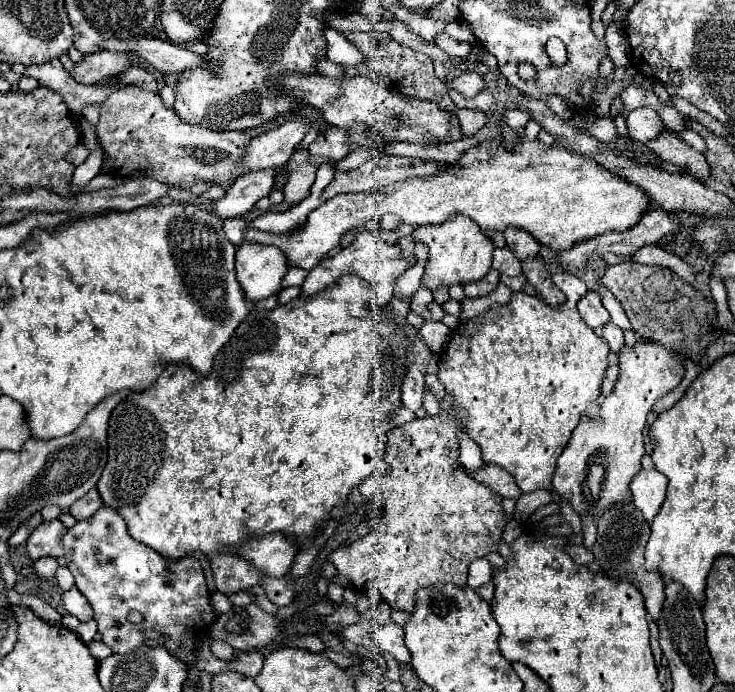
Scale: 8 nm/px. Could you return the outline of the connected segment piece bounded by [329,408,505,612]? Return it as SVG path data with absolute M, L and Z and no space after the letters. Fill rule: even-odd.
M405 408L393 414L395 426L403 426L397 426L399 428L389 434L387 464L391 466L391 474L381 478L385 507L379 522L370 522L371 532L361 540L329 554L329 560L335 564L337 572L347 576L355 588L377 590L393 610L405 612L413 610L413 596L419 588L431 586L435 582L453 582L457 586L465 586L469 564L475 558L497 552L497 544L505 528L501 496L473 482L459 462L459 444L455 434L459 420L447 414L425 416L421 420L415 418L415 413Z

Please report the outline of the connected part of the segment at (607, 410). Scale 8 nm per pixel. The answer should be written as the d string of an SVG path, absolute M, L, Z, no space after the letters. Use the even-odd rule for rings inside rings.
M637 340L633 346L623 346L619 352L619 378L609 396L599 406L597 418L583 416L579 426L573 430L571 440L557 460L557 470L553 474L553 488L569 500L577 514L591 514L597 518L605 506L623 502L629 498L629 484L633 476L641 470L643 450L643 428L647 414L657 398L673 390L683 374L687 358L661 342ZM597 470L603 476L599 482L589 484L591 472Z

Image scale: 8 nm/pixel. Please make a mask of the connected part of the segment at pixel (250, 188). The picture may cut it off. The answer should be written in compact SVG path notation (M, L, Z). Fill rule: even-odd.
M285 166L285 168L267 168L267 170L259 170L259 172L241 176L227 190L227 196L217 200L217 204L211 210L215 214L219 214L219 218L223 218L223 220L243 216L263 196L269 196L269 192L273 190L277 178L287 174L287 172L289 172L289 168Z

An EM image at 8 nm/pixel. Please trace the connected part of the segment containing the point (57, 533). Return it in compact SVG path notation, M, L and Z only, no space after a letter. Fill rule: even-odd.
M55 518L55 520L43 520L33 534L27 538L27 554L31 560L39 560L43 556L53 556L59 558L63 556L63 546L61 546L61 538L65 534L65 524Z

